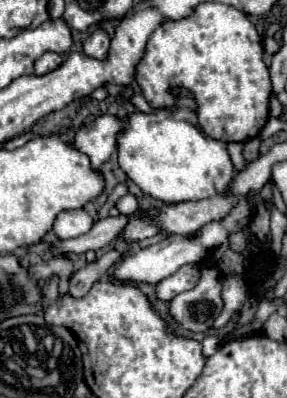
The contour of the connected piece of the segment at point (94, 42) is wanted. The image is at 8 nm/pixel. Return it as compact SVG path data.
M96 30L84 42L84 54L88 54L90 58L104 58L104 54L108 54L108 42L108 34L104 30Z

